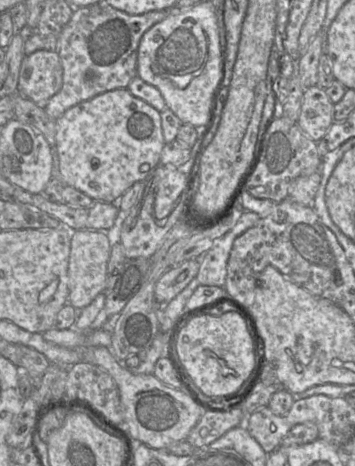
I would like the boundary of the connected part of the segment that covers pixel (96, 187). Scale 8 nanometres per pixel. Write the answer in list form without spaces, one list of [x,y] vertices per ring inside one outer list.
[[[118,88],[96,95],[90,100],[83,101],[70,109],[68,109],[56,121],[56,149],[59,159],[59,171],[61,180],[64,185],[71,186],[90,198],[95,202],[113,203],[119,201],[121,196],[137,181],[145,181],[152,171],[160,165],[161,151],[165,145],[162,128],[160,112],[149,105],[144,100],[135,97],[127,88]]]

